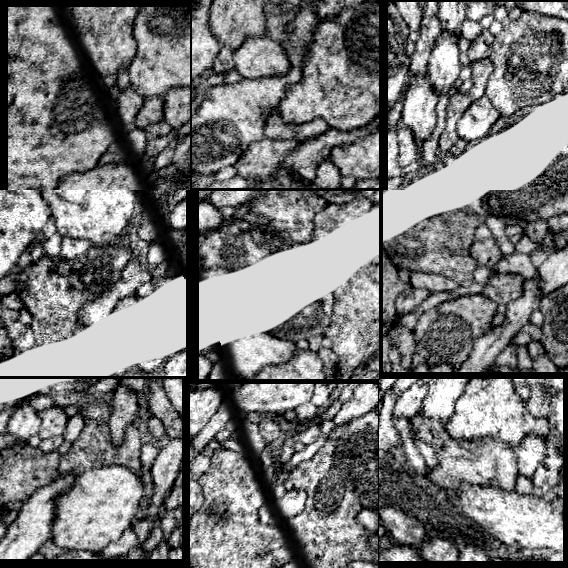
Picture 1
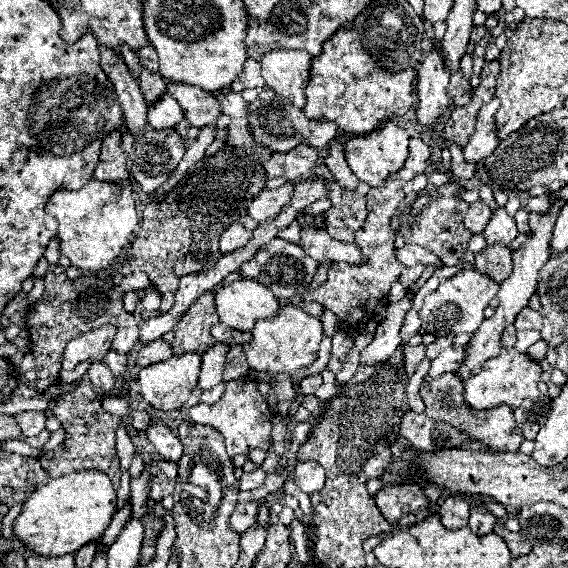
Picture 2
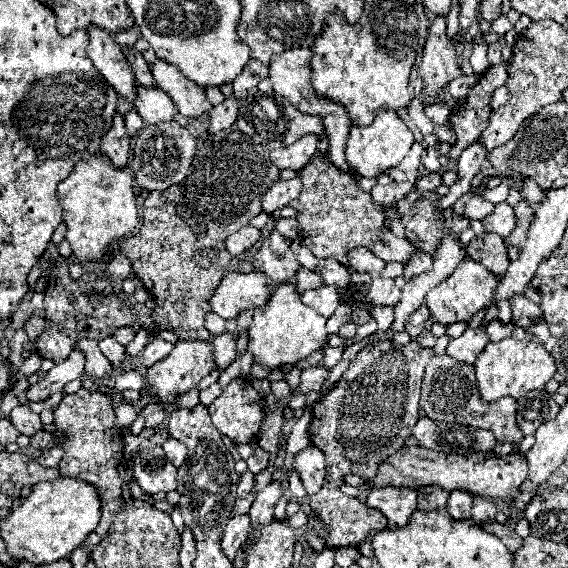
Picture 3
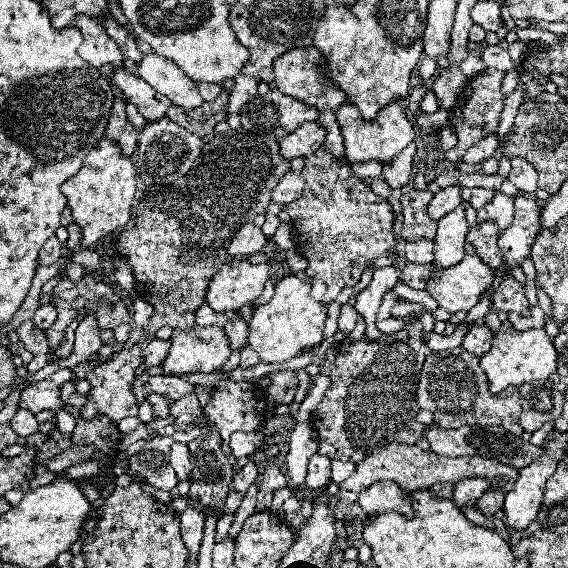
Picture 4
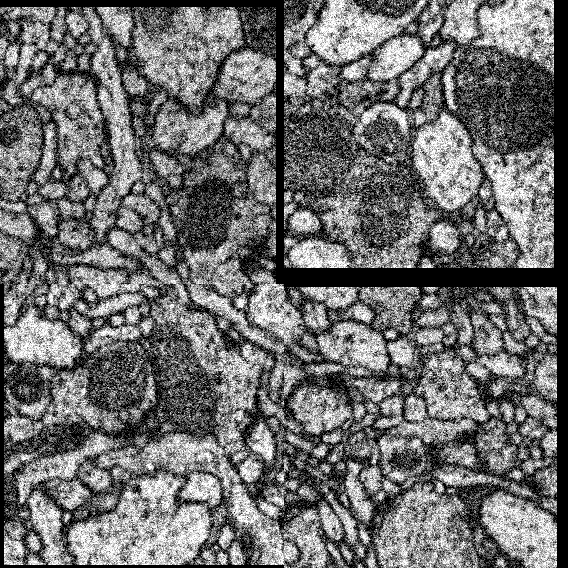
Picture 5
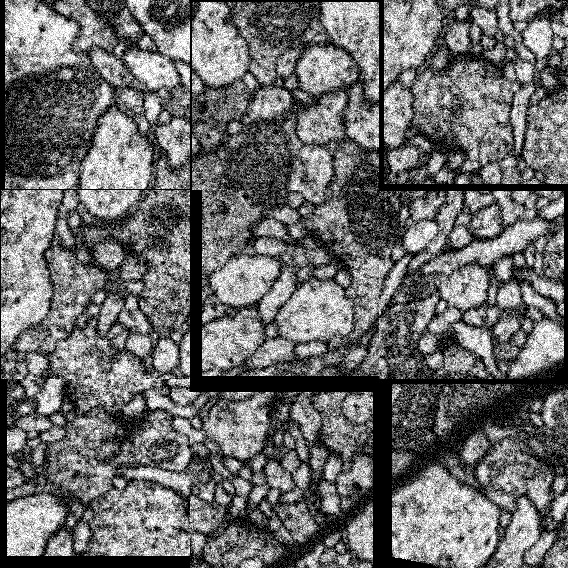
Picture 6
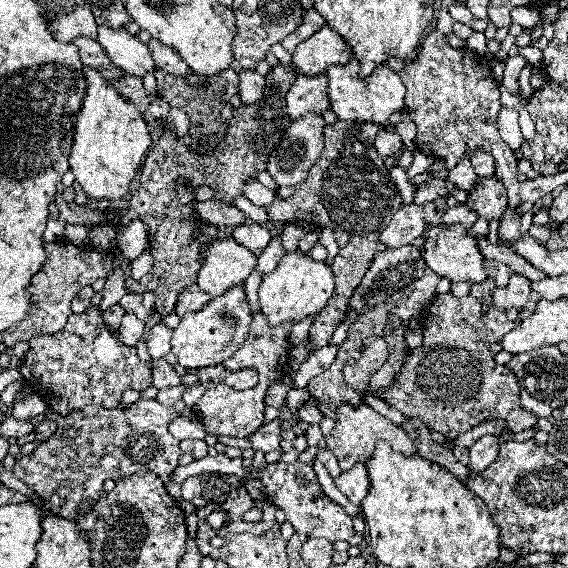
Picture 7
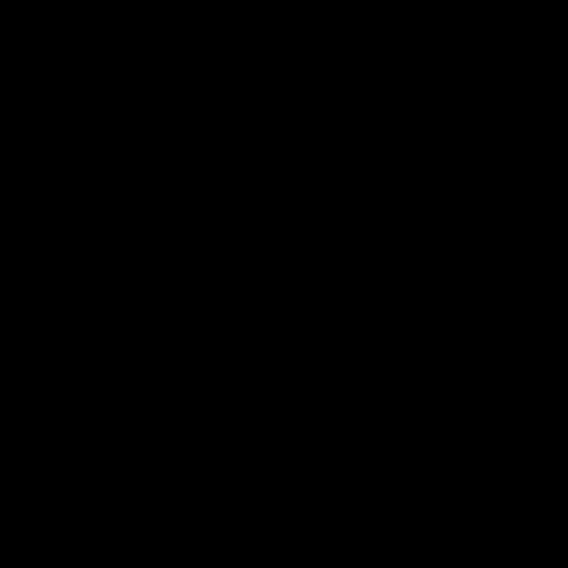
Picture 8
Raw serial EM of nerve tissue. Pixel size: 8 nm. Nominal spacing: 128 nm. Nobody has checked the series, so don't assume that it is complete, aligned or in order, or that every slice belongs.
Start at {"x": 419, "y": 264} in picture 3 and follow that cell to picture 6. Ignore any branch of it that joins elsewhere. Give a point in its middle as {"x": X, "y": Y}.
{"x": 459, "y": 236}

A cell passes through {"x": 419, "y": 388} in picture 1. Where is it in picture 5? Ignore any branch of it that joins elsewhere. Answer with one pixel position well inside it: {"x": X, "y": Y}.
{"x": 79, "y": 325}

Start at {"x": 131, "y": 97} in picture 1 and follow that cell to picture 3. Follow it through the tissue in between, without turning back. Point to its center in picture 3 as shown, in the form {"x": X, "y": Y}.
{"x": 140, "y": 66}

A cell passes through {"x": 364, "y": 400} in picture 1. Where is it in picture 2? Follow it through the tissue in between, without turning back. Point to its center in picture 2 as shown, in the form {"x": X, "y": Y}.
{"x": 386, "y": 341}

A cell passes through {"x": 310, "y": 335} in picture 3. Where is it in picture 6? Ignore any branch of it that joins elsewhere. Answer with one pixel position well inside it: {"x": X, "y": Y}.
{"x": 320, "y": 312}

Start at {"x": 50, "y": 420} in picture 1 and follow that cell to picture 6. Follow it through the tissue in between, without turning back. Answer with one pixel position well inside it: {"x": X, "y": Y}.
{"x": 32, "y": 423}

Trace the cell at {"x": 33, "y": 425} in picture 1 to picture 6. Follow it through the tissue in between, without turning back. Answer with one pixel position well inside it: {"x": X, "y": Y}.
{"x": 11, "y": 440}

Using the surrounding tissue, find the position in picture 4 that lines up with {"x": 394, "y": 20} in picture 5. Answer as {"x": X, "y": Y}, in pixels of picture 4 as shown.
{"x": 158, "y": 36}

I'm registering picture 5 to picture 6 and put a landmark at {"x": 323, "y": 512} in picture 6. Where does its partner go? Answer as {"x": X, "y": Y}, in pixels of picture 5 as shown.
{"x": 252, "y": 480}

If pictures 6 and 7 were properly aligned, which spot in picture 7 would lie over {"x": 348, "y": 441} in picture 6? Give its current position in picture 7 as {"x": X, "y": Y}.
{"x": 343, "y": 412}

